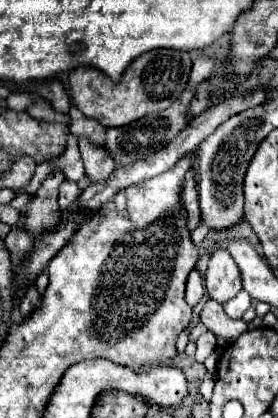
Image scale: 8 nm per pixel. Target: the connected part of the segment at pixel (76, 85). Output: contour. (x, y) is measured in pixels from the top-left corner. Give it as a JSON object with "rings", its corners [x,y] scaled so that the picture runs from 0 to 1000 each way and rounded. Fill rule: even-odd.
{"rings":[[[540,120],[460,158],[432,196],[403,196],[345,163],[273,163],[252,172],[252,230],[288,268],[353,287],[367,301],[453,301],[540,268],[597,263],[669,211],[691,163],[676,124],[640,120]]]}

